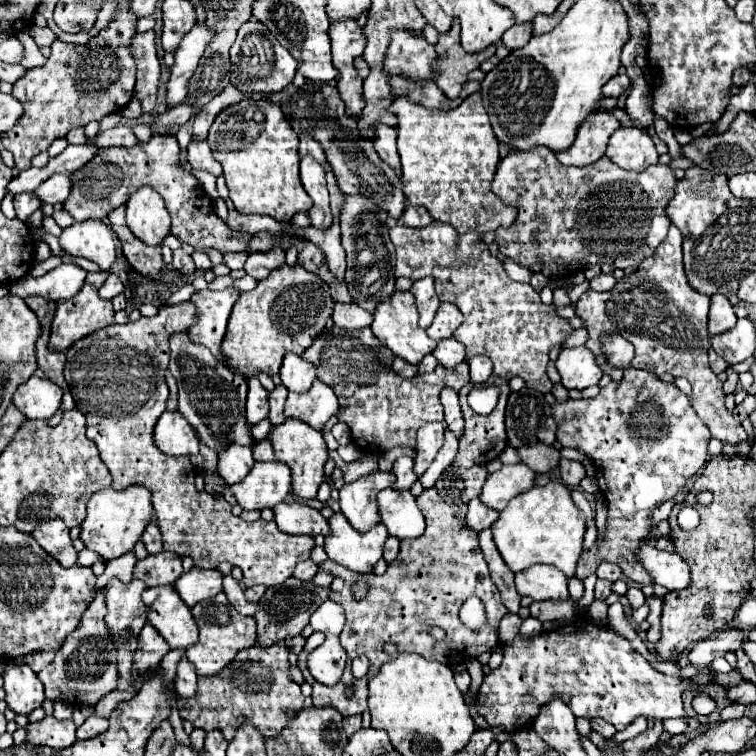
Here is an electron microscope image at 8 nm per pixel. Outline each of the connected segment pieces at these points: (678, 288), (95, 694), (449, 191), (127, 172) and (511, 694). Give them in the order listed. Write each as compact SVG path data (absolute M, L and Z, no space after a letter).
M677 227L669 229L667 239L657 247L657 251L651 257L647 257L637 267L633 275L617 281L617 285L611 291L583 293L575 303L575 311L589 331L589 339L585 345L597 355L603 373L611 375L613 381L621 381L623 377L623 369L613 367L601 351L601 335L625 335L625 339L635 347L631 367L645 369L657 375L671 373L673 377L689 379L693 387L691 407L695 409L699 419L709 427L711 435L721 439L723 443L735 443L737 455L749 456L751 446L747 441L747 433L743 425L733 417L733 413L725 407L723 383L711 371L707 361L709 343L701 337L701 329L707 329L709 297L693 291L687 283L683 271L681 231Z
M99 591L91 601L77 629L67 635L63 647L57 651L53 663L41 669L37 675L45 685L45 697L51 701L65 701L71 705L95 705L103 695L117 687L115 673L115 647L105 625L105 593Z
M471 93L459 107L451 111L427 109L413 103L407 95L395 97L389 111L397 115L397 147L403 165L403 193L411 205L427 207L435 221L449 223L457 233L475 229L477 233L509 227L517 209L503 205L491 193L491 181L499 165L499 147L481 93Z
M155 133L151 137L151 141L147 143L139 143L135 147L109 147L109 149L101 149L83 169L75 171L77 179L73 183L71 195L69 199L63 203L63 207L75 217L75 221L85 221L85 219L105 219L115 207L119 207L121 203L125 203L129 199L129 195L141 187L141 185L151 185L155 187L157 193L161 193L161 197L165 199L165 205L169 209L169 215L173 219L173 229L171 233L183 241L189 243L195 251L203 251L207 247L213 247L221 253L225 251L269 251L275 243L281 245L283 249L295 245L299 251L299 261L303 263L303 267L307 271L317 273L321 279L325 279L331 287L331 295L335 301L341 303L349 303L351 297L347 293L347 285L339 279L335 279L323 259L323 253L319 247L315 247L311 241L299 241L293 235L285 235L285 233L255 233L247 235L247 233L237 233L233 229L229 229L223 219L219 219L215 215L215 205L211 203L211 199L197 191L197 179L191 173L185 173L179 165L179 143L173 135L161 135Z
M579 619L557 631L543 631L535 637L515 635L513 641L503 643L503 663L485 675L477 711L489 725L507 729L515 723L529 725L541 705L551 697L563 697L575 717L601 717L623 731L641 715L647 719L683 717L683 691L703 691L709 683L711 677L705 673L693 679L667 677L655 671L615 629Z

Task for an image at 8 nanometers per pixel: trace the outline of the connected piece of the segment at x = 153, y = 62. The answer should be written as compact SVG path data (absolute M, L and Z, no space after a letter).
M155 31L137 33L131 41L131 53L137 63L135 97L145 99L157 93L159 87L159 59L155 55Z

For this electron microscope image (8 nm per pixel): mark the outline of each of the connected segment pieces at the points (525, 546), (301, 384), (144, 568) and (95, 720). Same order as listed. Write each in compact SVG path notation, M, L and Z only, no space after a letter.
M549 483L513 497L491 525L491 531L503 561L513 573L529 569L535 563L549 563L561 569L567 577L573 577L581 557L587 517L571 501L569 489L563 483Z
M287 353L283 357L283 365L281 365L281 381L289 391L297 391L297 393L305 393L309 391L311 383L315 381L315 365L305 361L301 355L295 353Z
M167 551L157 553L157 555L147 555L145 559L137 561L133 569L133 577L145 581L147 587L171 585L181 573L183 573L181 557L167 553Z
M91 715L91 717L87 717L85 723L77 729L77 739L89 739L89 737L95 737L95 735L103 733L107 727L109 727L107 719L97 717L97 715Z

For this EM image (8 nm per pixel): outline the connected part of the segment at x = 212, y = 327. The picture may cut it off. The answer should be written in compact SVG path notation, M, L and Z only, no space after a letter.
M227 287L223 291L205 289L197 291L191 297L191 303L197 307L197 319L189 327L189 339L193 343L205 345L221 361L227 361L221 351L221 343L227 331L227 319L237 297L239 291L235 287Z

